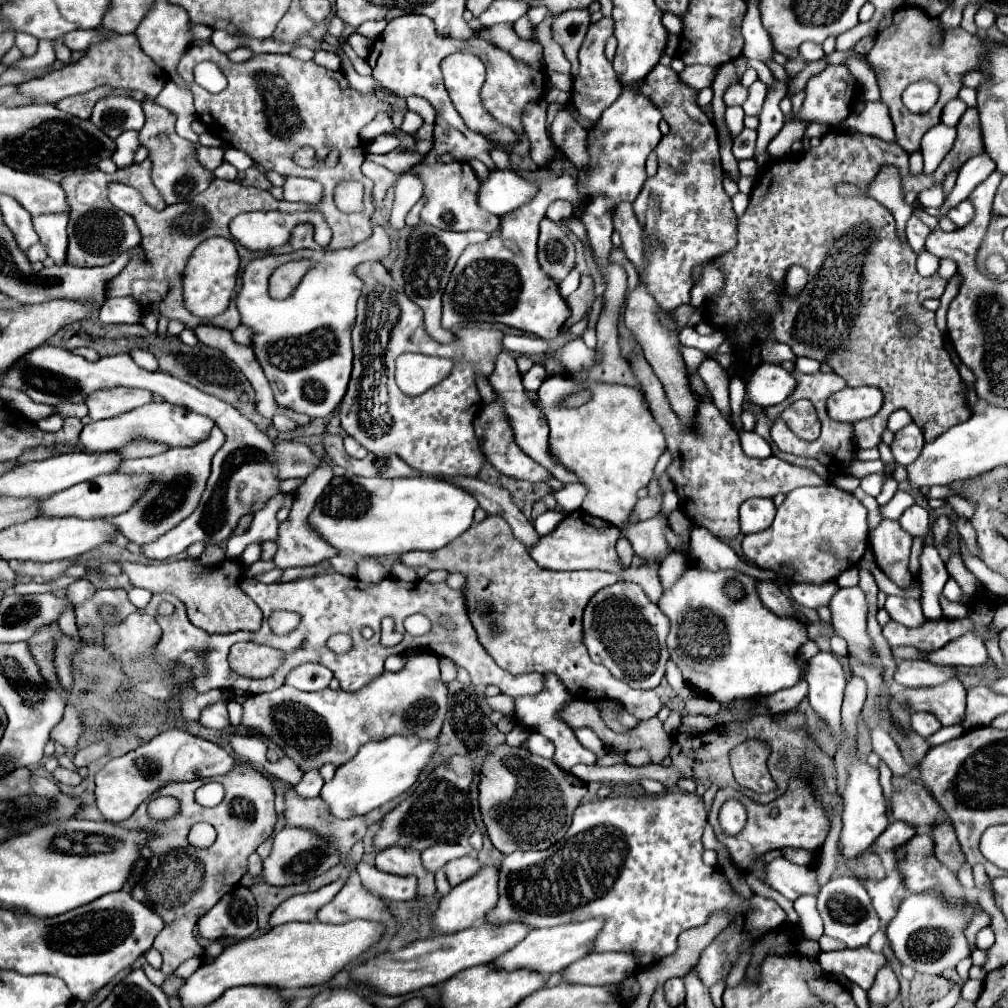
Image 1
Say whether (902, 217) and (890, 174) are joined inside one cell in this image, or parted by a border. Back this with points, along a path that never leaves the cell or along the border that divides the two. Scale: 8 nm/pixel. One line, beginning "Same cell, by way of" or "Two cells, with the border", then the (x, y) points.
Same cell, by way of (892, 196)

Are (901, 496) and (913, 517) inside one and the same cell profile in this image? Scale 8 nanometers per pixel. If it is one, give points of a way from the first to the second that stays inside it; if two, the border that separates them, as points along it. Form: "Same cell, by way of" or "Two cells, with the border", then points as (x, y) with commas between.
Two cells, with the border (899, 520), (900, 517), (904, 514), (904, 511), (906, 511), (906, 509), (909, 509), (912, 505), (916, 504)

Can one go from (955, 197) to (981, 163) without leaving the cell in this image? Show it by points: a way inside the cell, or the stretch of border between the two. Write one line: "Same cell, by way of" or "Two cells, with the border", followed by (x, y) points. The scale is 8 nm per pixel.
Same cell, by way of (977, 174)

